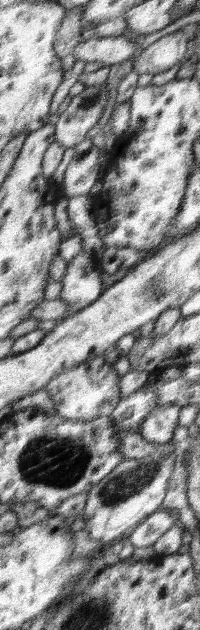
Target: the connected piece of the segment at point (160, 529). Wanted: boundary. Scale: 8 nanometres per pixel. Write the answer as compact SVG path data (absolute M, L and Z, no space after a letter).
M162 509L153 513L144 523L133 529L126 539L136 547L151 547L160 541L169 530L179 524L174 511Z

